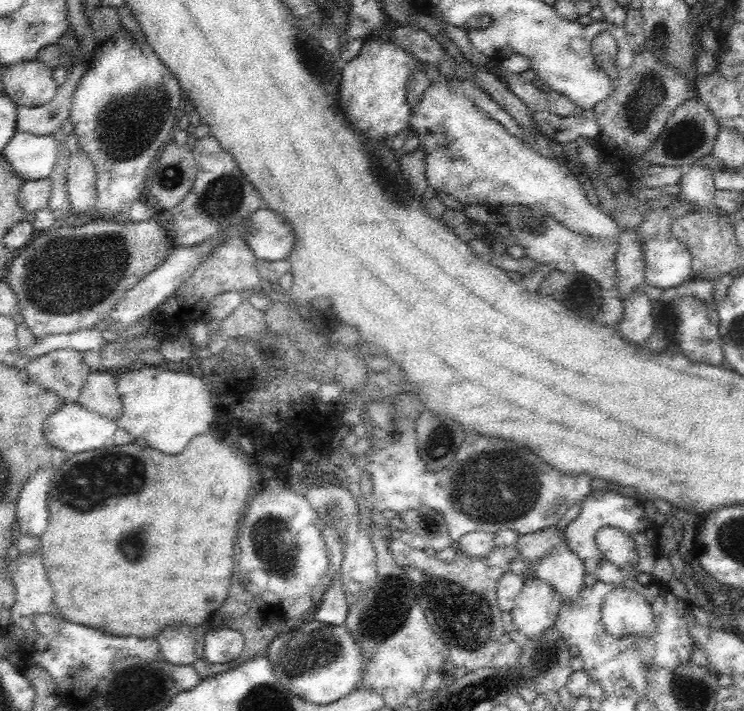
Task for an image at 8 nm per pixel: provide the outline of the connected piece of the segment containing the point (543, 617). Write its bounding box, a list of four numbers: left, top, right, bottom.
[510,577,563,638]

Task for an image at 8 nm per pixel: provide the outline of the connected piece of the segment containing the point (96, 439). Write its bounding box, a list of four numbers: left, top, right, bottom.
[44,403,118,452]

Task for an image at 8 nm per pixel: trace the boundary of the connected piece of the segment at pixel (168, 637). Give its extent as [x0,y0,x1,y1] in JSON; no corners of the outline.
[155,624,196,665]

